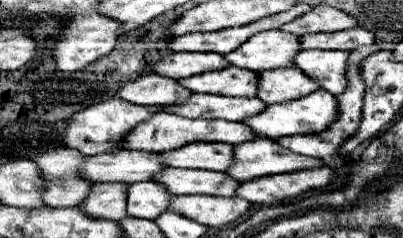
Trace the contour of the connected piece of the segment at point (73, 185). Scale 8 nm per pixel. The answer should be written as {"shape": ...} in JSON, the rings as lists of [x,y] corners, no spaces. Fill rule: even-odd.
{"shape":[[[61,147],[33,159],[47,181],[47,187],[43,191],[45,205],[79,207],[87,199],[93,183],[79,177],[83,159],[85,155],[81,155],[81,151],[73,151],[69,147]]]}

